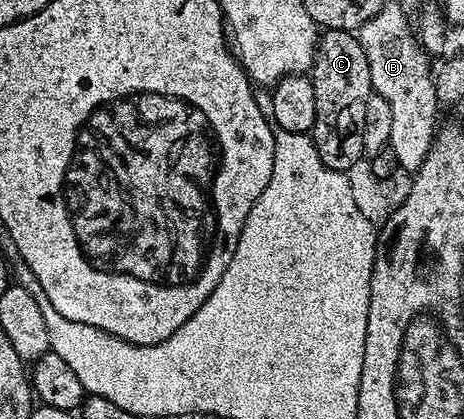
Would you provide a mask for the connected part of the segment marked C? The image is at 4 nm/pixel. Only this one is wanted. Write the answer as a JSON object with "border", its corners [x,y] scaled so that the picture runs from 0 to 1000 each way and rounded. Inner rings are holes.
{"border":[[[698,72],[679,117],[679,146],[670,153],[666,186],[675,222],[683,229],[683,279],[666,315],[696,391],[720,408],[746,413],[756,396],[784,377],[782,320],[787,317],[787,251],[804,224],[797,198],[795,153],[772,91],[754,74]]]}

